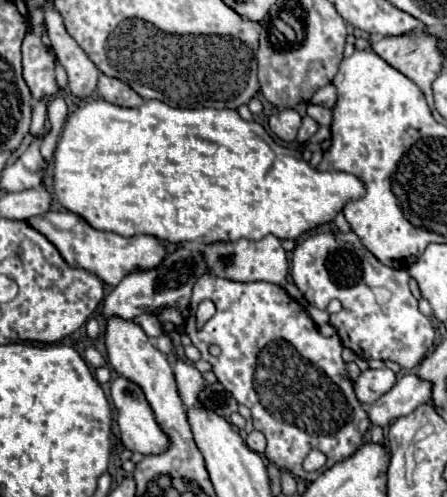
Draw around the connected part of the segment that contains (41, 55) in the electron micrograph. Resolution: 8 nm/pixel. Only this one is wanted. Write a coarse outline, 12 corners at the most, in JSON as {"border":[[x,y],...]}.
{"border":[[43,26],[29,28],[21,46],[23,78],[33,102],[53,98],[53,54],[41,42]]}

